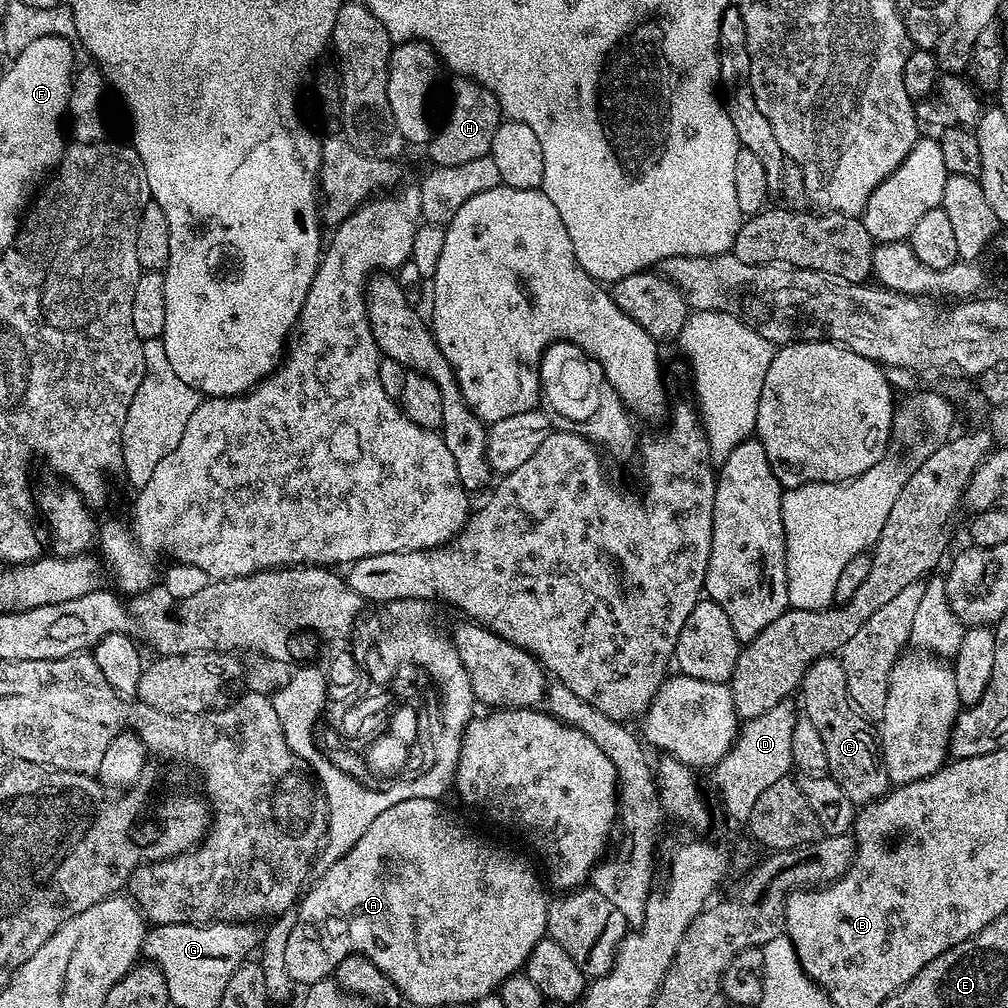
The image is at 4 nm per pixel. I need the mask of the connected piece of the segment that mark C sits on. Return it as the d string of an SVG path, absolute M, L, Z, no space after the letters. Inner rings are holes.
M839 655L819 656L806 670L798 689L798 696L804 699L803 715L814 722L822 743L826 746L827 775L842 786L846 798L857 806L872 803L880 799L890 790L888 771L884 765L884 757L880 755L880 741L877 733L859 712L846 690L846 670L842 666Z

